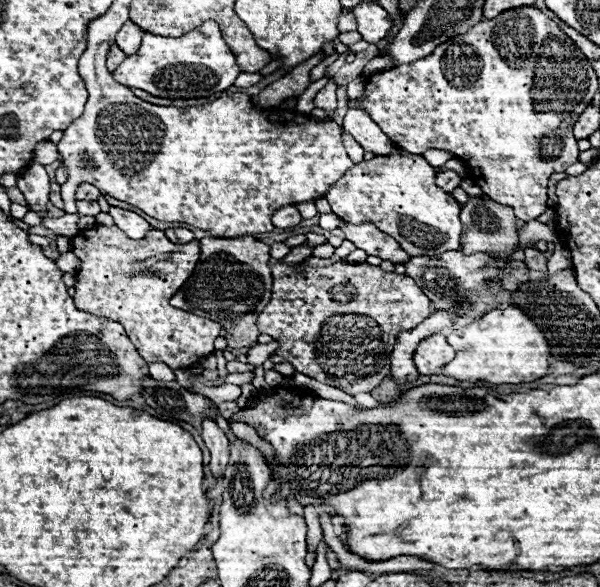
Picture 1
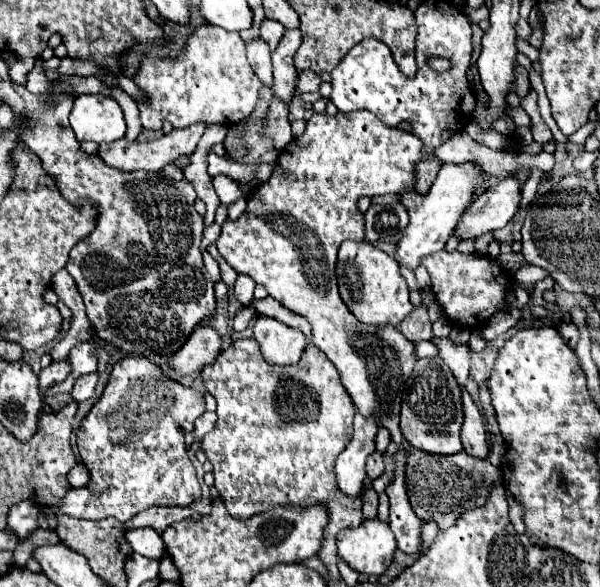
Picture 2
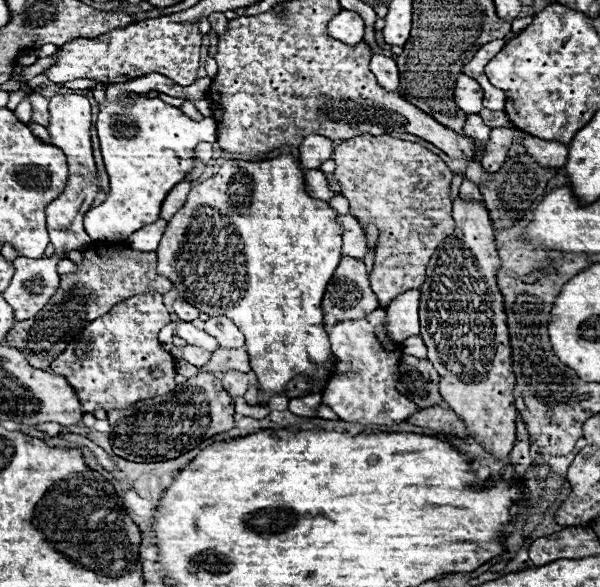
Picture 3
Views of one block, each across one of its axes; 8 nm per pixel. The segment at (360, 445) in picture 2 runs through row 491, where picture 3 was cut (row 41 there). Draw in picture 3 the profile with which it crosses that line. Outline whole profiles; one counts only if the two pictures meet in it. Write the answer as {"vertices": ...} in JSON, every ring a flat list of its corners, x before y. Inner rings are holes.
{"vertices":[[342,10,330,20,328,34,336,40,342,40,344,44,358,44,364,36,364,20,350,10]]}

